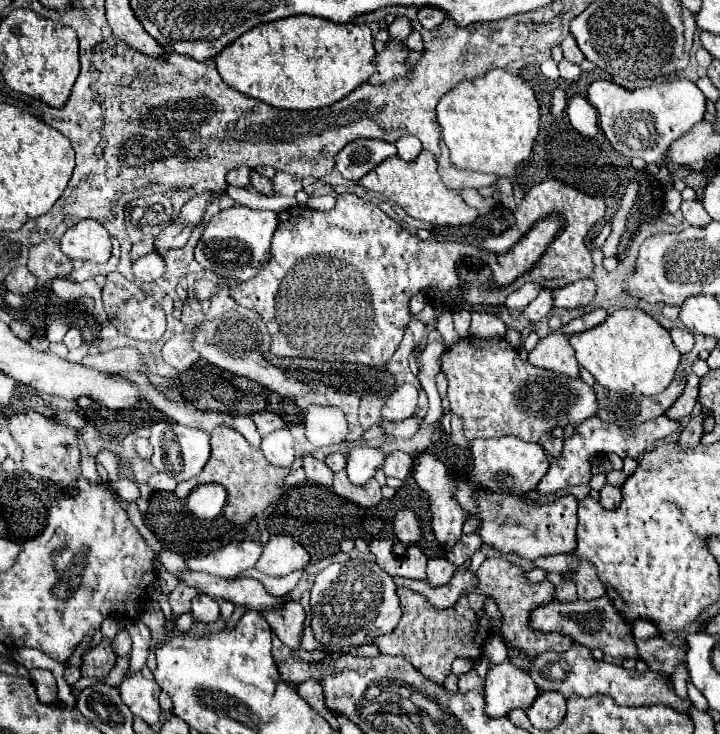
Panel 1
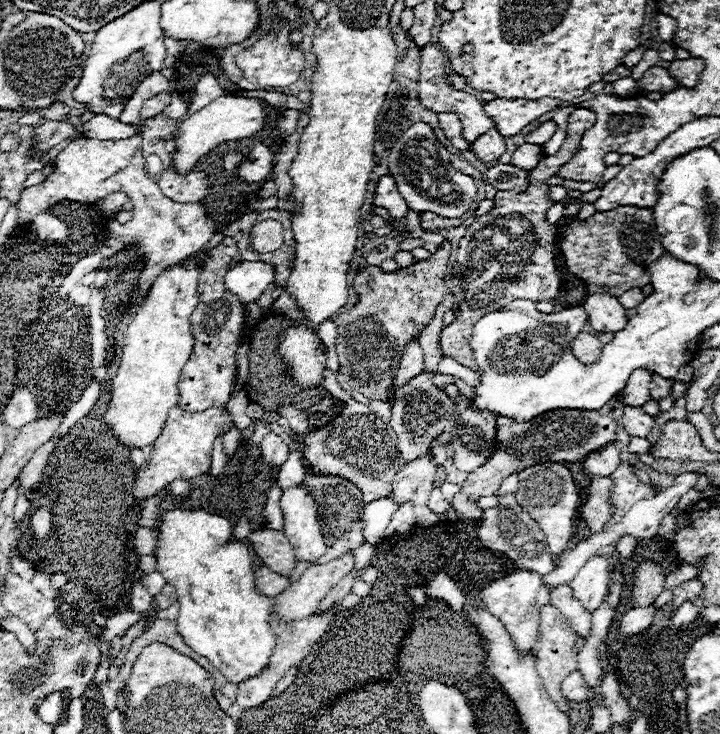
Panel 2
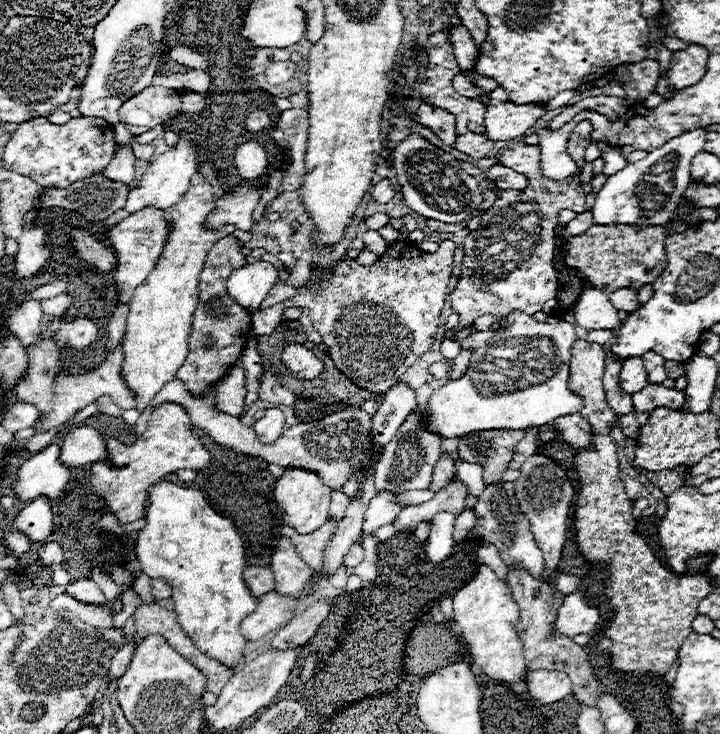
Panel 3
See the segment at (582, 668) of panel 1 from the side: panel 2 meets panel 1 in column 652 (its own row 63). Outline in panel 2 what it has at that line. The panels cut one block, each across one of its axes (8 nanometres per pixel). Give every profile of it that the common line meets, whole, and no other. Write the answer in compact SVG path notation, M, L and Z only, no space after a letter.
M688 58L688 60L674 60L668 66L668 74L672 74L672 78L686 88L692 88L698 84L700 72L704 70L704 60L700 58Z

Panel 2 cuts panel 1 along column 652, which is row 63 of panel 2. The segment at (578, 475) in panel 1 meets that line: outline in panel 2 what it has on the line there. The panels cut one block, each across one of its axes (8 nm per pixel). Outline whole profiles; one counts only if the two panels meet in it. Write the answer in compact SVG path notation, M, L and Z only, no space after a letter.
M428 44L422 48L420 52L420 78L418 78L418 92L420 92L420 102L424 108L442 114L442 112L454 112L460 122L462 122L462 136L468 142L474 142L478 136L486 134L490 128L494 128L492 118L486 116L482 102L466 92L456 92L454 88L450 88L446 76L448 76L448 60L446 60L446 52L440 50L436 44Z

